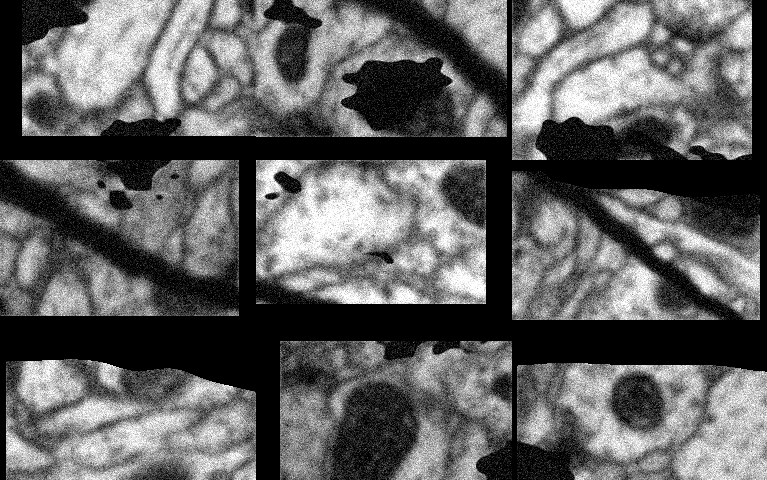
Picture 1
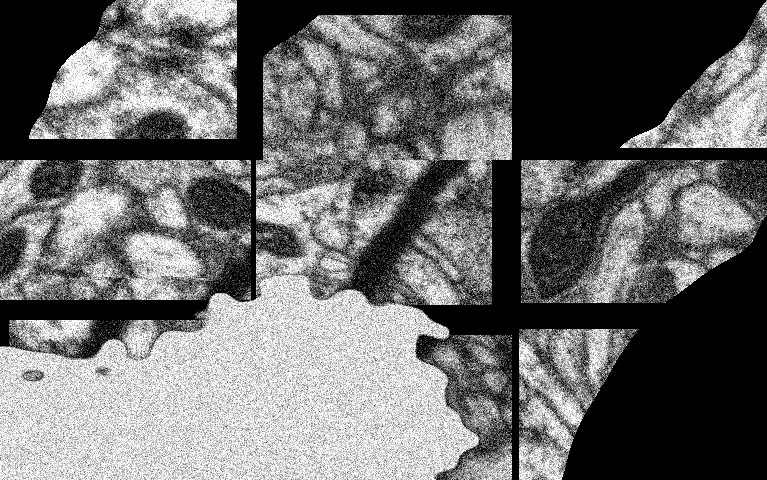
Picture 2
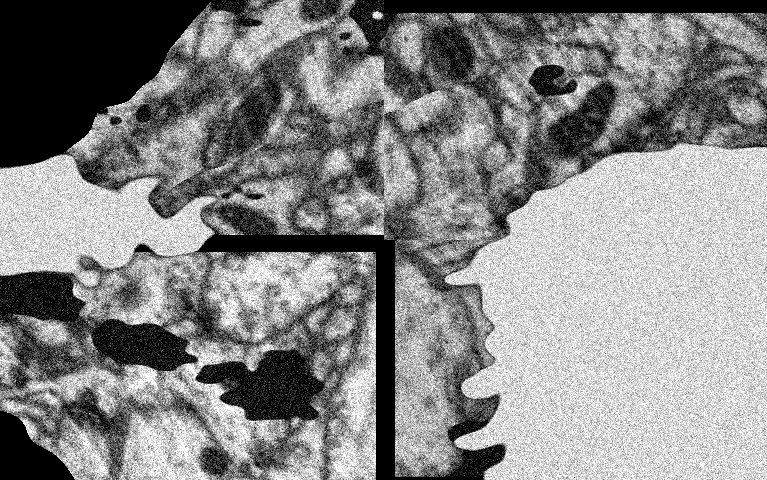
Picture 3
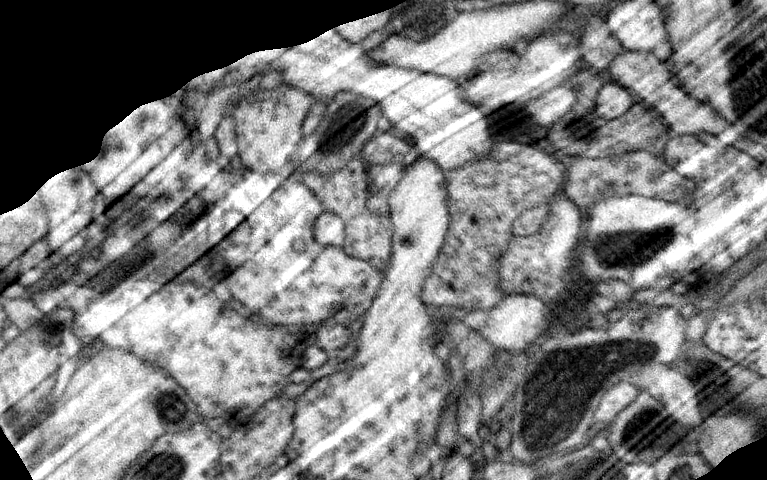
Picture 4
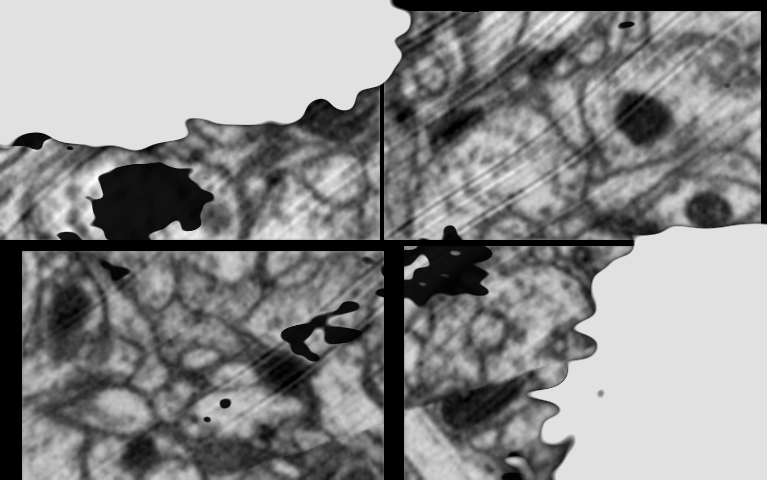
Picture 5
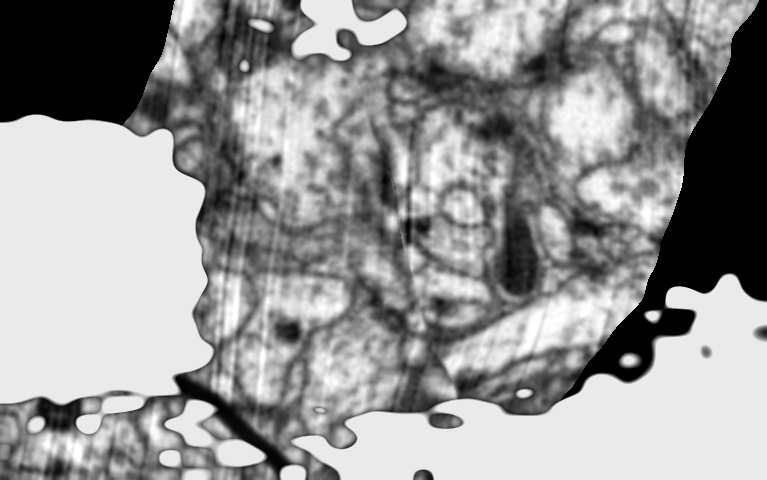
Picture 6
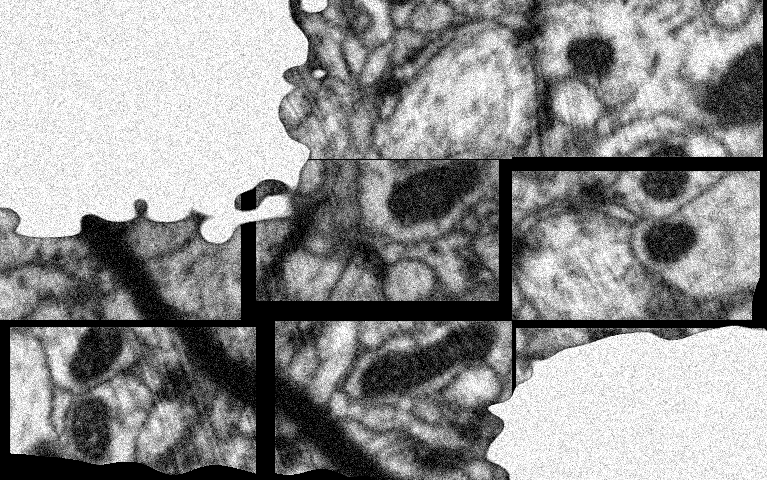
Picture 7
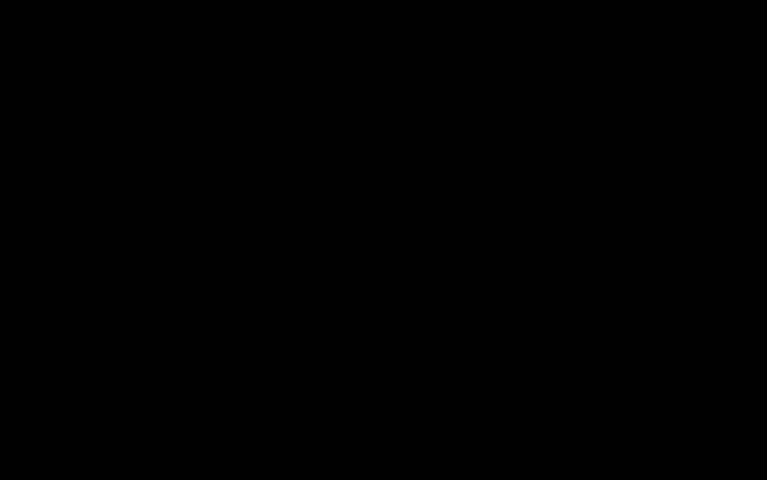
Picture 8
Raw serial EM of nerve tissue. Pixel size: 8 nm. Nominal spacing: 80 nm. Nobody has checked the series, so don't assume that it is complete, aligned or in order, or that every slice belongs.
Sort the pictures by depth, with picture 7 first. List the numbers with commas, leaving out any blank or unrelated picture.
7, 6, 5, 4, 3, 2, 1

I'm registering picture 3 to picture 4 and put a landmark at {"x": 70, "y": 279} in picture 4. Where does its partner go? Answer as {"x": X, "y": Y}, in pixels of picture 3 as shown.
{"x": 76, "y": 367}

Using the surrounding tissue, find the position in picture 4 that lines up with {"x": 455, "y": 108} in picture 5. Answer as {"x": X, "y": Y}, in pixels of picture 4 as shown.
{"x": 460, "y": 455}

